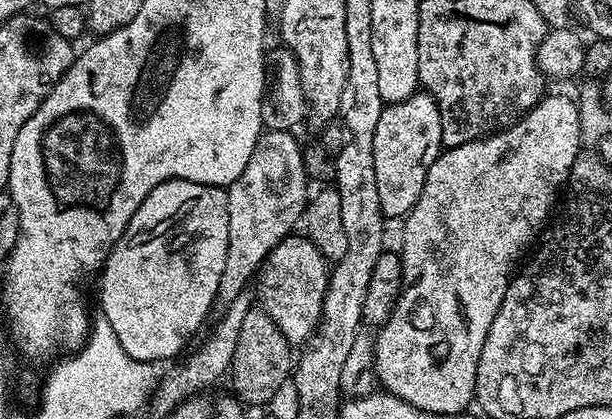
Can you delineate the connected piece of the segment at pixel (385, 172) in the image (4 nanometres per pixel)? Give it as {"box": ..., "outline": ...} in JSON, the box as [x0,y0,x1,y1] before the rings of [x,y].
{"box":[375,89,442,220],"outline":[[[418,89],[410,99],[385,105],[379,125],[375,125],[375,185],[379,185],[381,212],[390,220],[400,220],[419,201],[427,169],[442,153],[441,118],[437,102],[424,89]]]}

